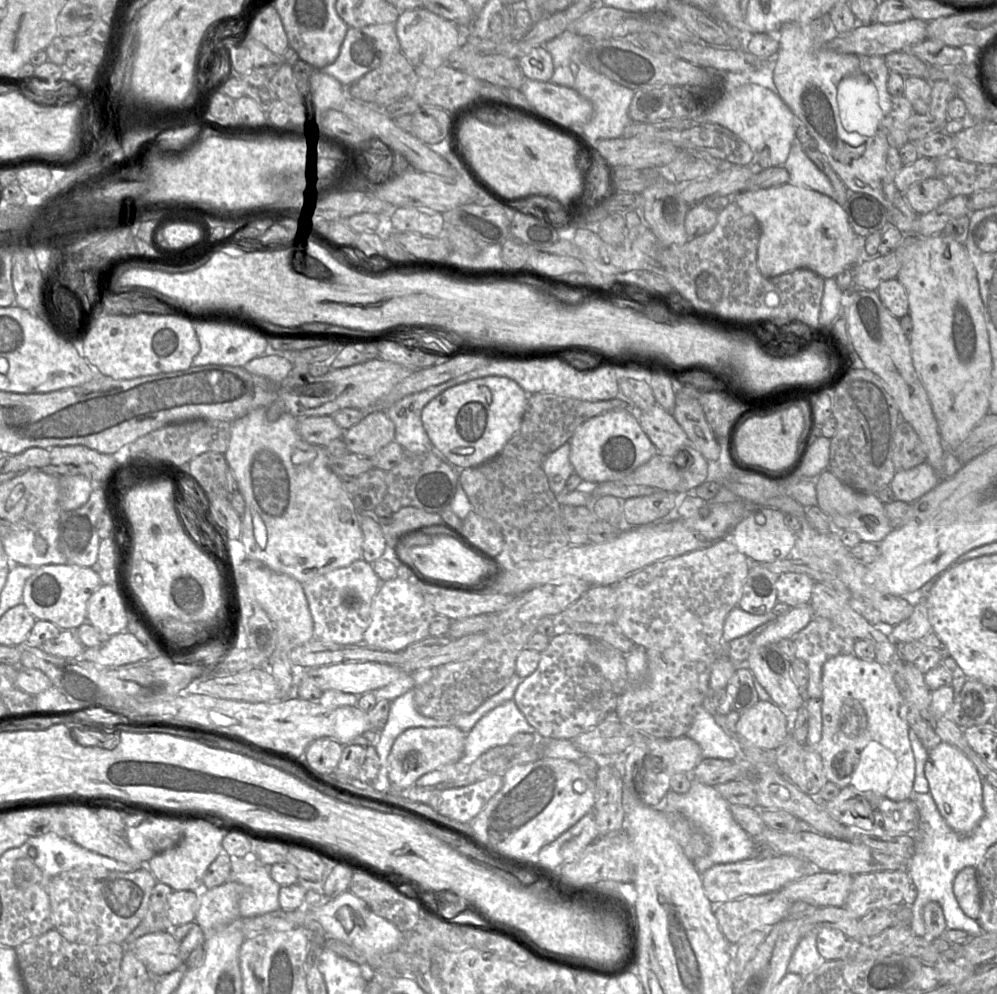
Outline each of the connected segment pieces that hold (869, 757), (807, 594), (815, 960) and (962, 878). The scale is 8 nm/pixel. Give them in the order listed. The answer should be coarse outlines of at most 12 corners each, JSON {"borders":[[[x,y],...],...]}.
{"borders":[[[876,660],[822,669],[823,772],[910,799],[902,695]],[[784,573],[776,582],[777,600],[795,608],[811,600],[815,581]],[[815,932],[798,942],[788,972],[804,978],[824,962]],[[976,867],[954,879],[963,912],[977,920],[981,909]]]}

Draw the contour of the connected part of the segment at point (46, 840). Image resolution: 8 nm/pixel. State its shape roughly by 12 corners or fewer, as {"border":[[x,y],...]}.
{"border":[[53,832],[29,837],[48,877],[75,868],[132,872],[139,867],[83,848]]}

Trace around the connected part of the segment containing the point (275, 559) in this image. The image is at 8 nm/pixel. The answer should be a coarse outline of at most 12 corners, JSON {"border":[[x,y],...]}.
{"border":[[298,419],[224,457],[246,558],[301,584],[361,559],[359,512]]}

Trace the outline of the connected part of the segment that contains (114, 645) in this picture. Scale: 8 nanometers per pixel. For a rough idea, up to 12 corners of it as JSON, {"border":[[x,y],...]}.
{"border":[[126,630],[81,657],[104,666],[120,666],[152,657]]}

